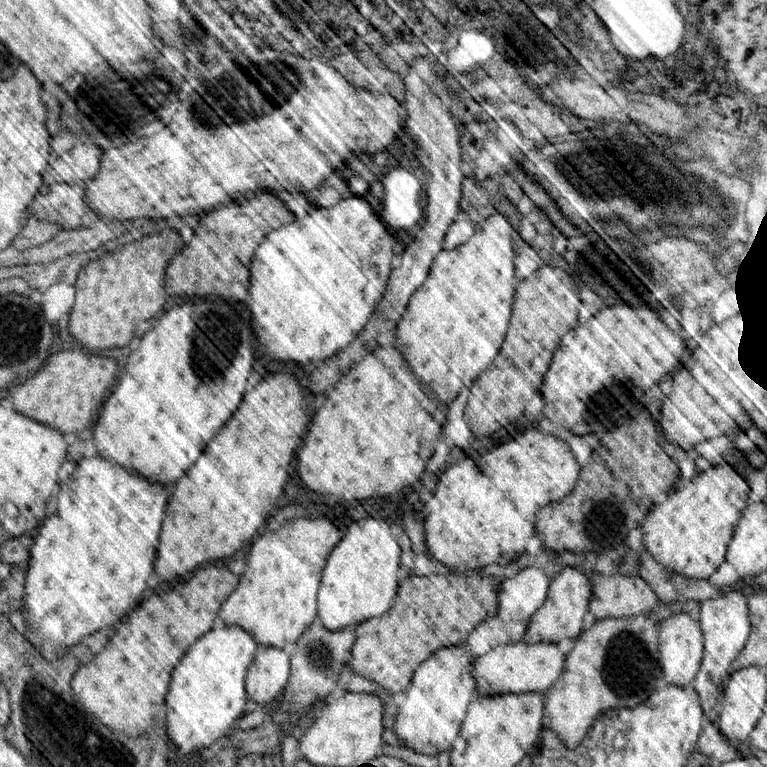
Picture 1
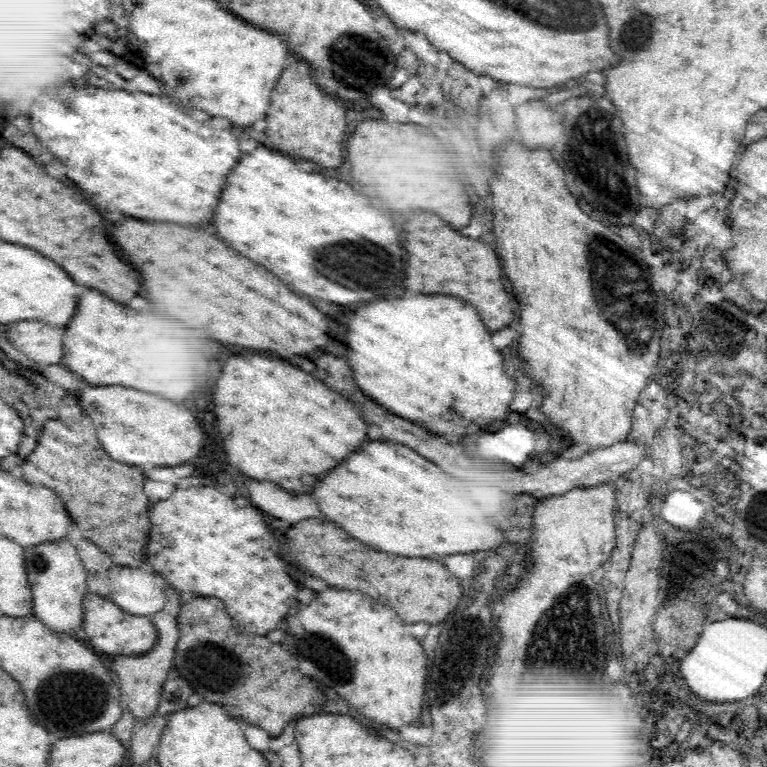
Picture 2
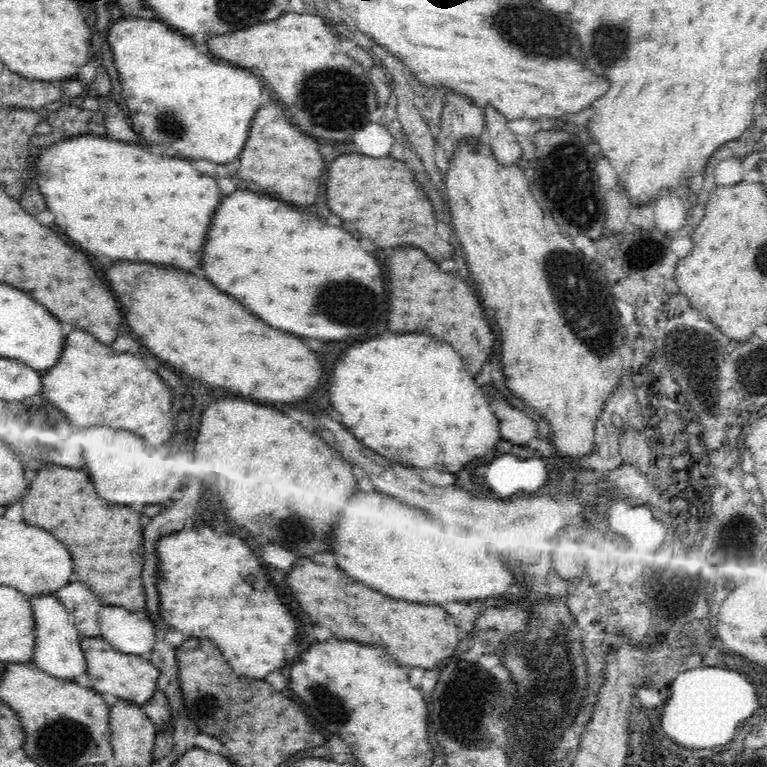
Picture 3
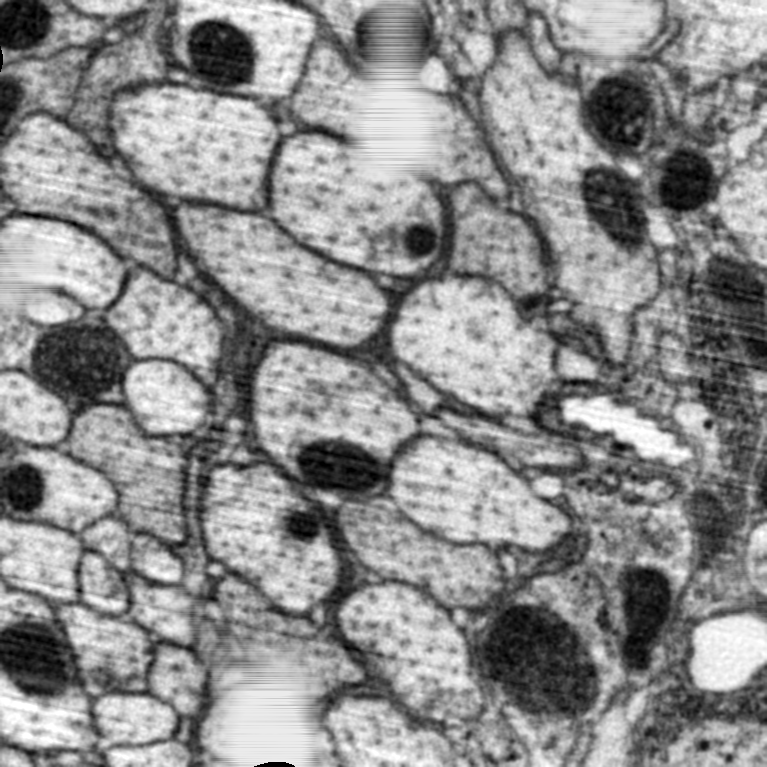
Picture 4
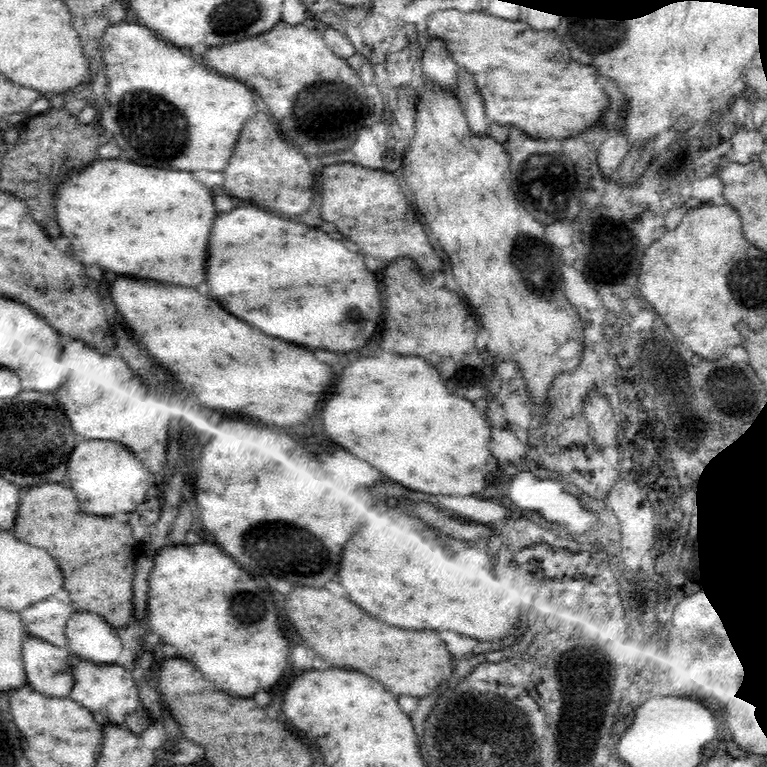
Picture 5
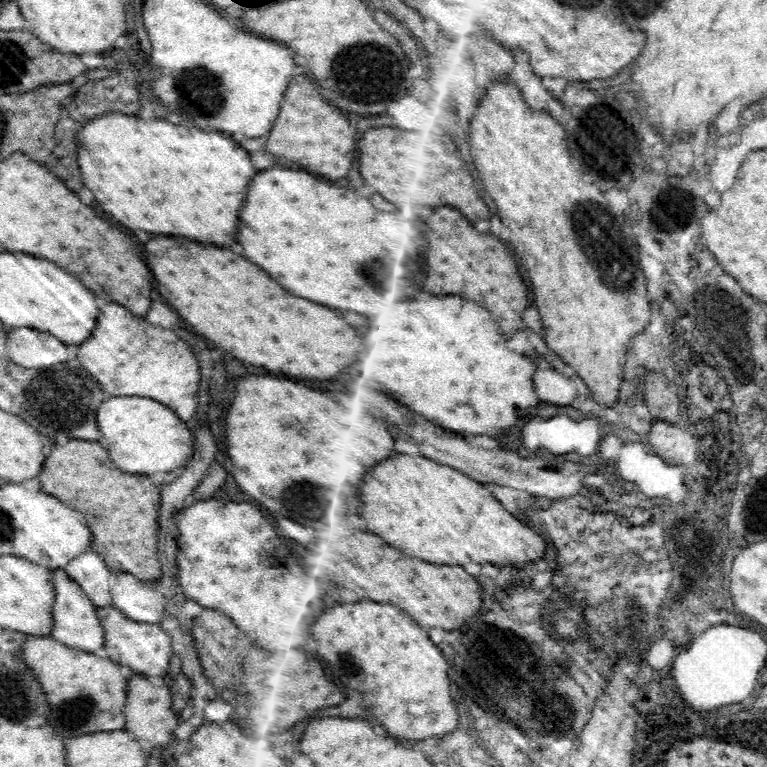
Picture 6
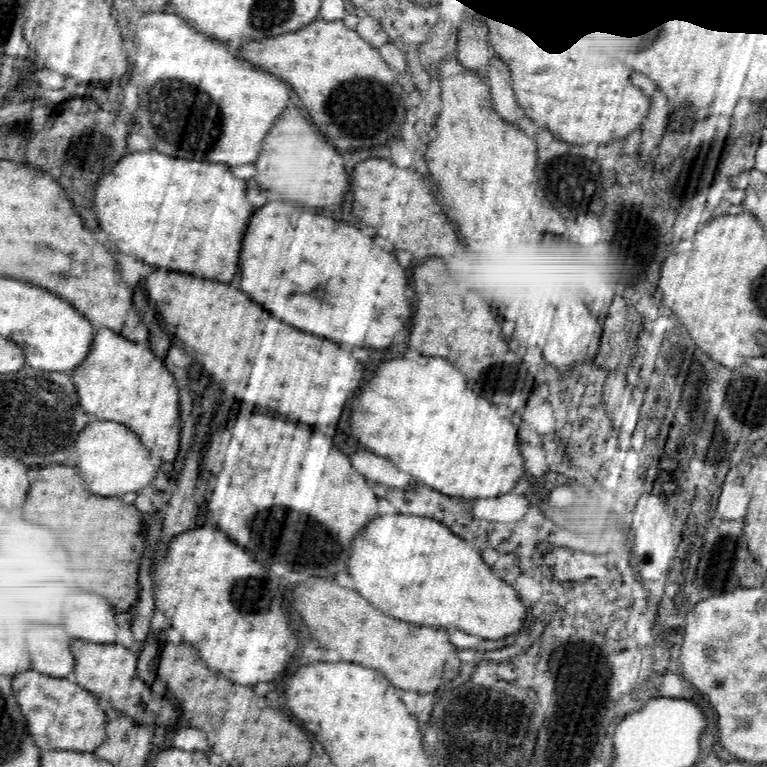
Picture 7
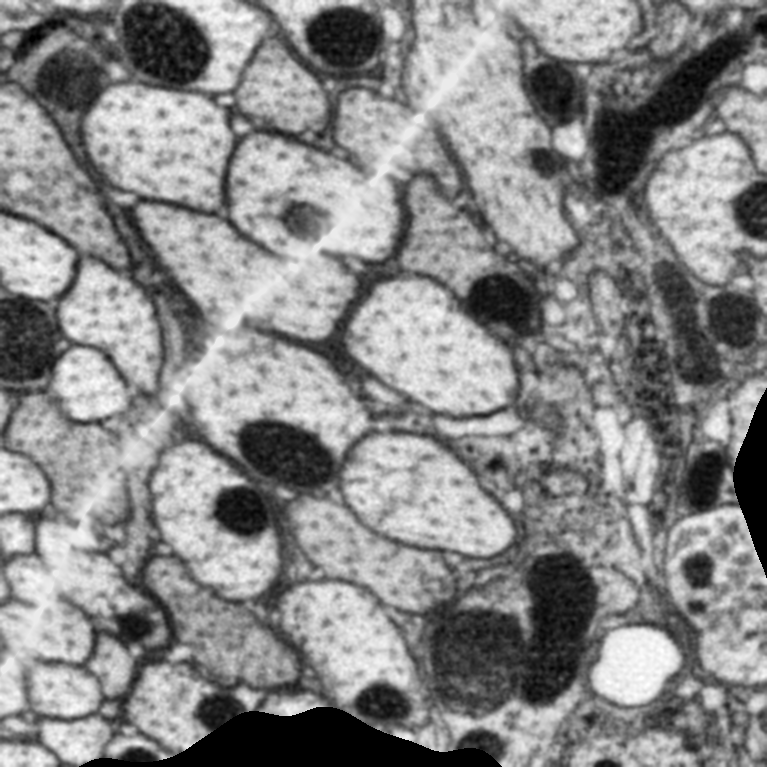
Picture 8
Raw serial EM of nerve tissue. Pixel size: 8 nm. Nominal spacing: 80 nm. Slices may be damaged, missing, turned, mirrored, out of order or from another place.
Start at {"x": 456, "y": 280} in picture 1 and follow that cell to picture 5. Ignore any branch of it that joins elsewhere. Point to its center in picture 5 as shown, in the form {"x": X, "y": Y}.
{"x": 391, "y": 571}

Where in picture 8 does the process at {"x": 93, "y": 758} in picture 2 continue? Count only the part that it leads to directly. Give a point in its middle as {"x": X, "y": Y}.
{"x": 63, "y": 692}

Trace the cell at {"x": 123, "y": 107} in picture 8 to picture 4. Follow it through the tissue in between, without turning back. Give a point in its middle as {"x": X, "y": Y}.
{"x": 203, "y": 146}

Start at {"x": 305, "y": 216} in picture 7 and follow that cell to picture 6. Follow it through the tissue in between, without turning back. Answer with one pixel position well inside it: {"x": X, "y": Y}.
{"x": 321, "y": 242}

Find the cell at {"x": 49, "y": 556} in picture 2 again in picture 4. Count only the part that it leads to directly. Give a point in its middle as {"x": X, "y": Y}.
{"x": 101, "y": 588}

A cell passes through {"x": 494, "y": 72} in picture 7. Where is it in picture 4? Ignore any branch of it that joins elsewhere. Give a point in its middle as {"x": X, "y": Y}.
{"x": 544, "y": 51}

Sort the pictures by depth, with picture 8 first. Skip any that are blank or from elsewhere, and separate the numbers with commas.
8, 7, 5, 4, 6, 3, 1, 2

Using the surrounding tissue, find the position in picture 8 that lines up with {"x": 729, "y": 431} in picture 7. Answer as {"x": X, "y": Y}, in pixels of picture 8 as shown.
{"x": 715, "y": 348}

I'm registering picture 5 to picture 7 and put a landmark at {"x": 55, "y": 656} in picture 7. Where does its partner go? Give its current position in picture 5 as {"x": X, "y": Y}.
{"x": 57, "y": 678}

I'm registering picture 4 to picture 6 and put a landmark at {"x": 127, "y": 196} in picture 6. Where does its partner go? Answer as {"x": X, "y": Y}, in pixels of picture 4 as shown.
{"x": 148, "y": 157}

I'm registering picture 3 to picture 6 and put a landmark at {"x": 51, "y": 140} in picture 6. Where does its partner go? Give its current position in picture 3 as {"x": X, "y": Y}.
{"x": 23, "y": 169}

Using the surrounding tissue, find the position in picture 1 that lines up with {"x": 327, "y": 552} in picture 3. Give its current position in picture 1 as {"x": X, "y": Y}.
{"x": 461, "y": 385}

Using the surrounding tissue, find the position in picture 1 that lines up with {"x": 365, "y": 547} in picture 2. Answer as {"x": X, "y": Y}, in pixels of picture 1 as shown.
{"x": 495, "y": 364}

